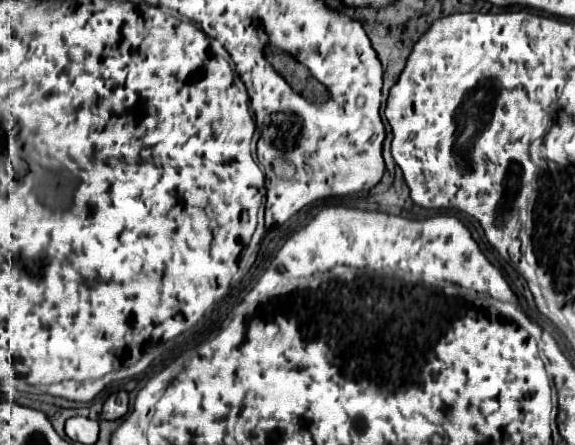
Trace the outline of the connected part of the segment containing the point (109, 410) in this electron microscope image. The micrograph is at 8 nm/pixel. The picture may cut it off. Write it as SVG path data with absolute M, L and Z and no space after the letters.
M118 391L118 393L112 393L104 407L102 407L102 413L100 413L100 419L106 419L106 421L116 421L120 417L124 417L128 413L128 393L126 391Z

